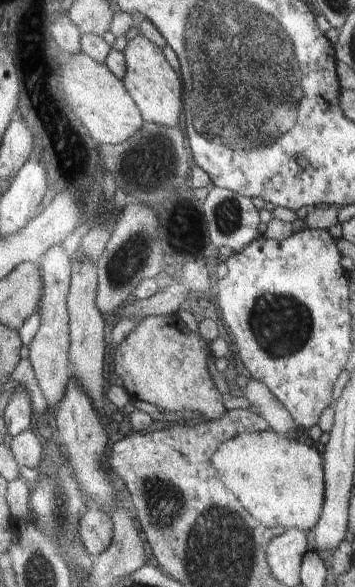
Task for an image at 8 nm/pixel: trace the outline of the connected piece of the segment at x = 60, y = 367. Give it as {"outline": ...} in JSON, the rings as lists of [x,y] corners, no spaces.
{"outline":[[[53,245],[41,260],[41,270],[44,279],[42,302],[39,312],[42,315],[42,324],[30,347],[30,363],[34,370],[38,385],[48,401],[49,407],[54,409],[65,397],[67,385],[73,381],[70,359],[70,313],[68,295],[72,282],[71,257],[59,245]]]}

